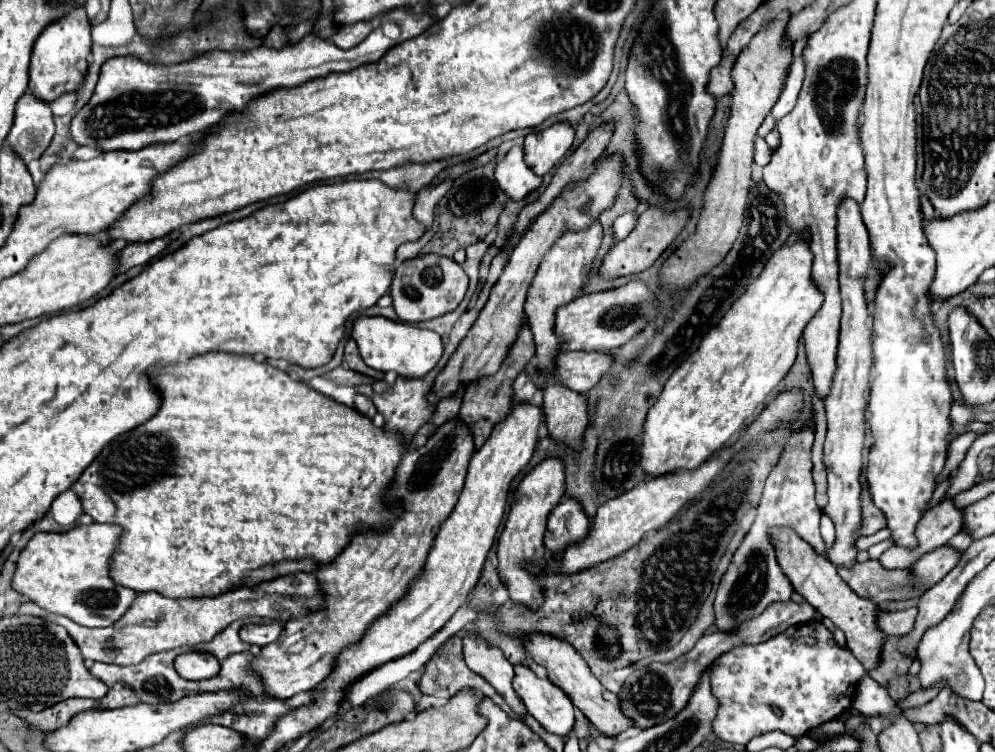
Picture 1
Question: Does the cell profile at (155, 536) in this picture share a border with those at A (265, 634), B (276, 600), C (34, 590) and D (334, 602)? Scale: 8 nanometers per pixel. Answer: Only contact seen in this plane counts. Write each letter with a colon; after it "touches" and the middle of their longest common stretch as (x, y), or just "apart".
A: apart
B: touches (187, 598)
C: touches (112, 555)
D: touches (362, 531)

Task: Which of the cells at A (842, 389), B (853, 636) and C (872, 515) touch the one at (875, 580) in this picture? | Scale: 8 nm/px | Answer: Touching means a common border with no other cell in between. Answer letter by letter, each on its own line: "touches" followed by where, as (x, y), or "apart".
A: touches (846, 568)
B: touches (854, 590)
C: apart

